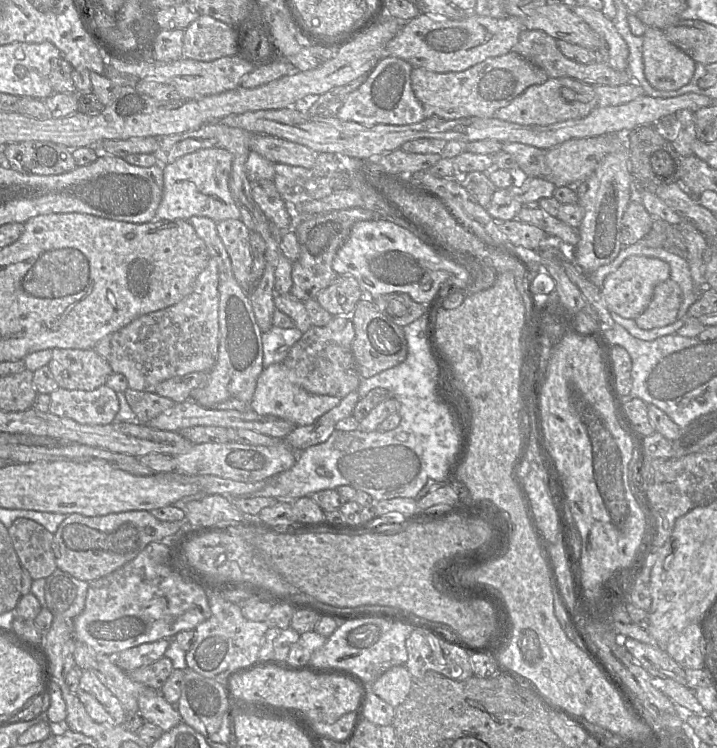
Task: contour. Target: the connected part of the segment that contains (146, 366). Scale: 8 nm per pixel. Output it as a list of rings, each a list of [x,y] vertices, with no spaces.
[[[210,258],[198,275],[191,294],[170,307],[140,316],[101,339],[93,349],[107,360],[114,373],[127,378],[129,388],[138,391],[155,392],[156,387],[167,379],[192,372],[209,372],[216,364],[220,343],[218,284],[218,264],[216,259]]]

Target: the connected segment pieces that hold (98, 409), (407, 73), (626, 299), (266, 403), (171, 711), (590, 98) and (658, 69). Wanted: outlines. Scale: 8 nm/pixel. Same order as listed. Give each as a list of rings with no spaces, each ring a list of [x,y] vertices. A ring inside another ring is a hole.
[[[106,384],[92,391],[61,387],[50,394],[49,412],[80,424],[106,425],[114,422],[119,411],[116,392]]]
[[[394,56],[382,58],[369,73],[366,81],[347,96],[336,117],[366,126],[408,125],[425,120],[423,107],[412,90],[412,70],[413,66],[403,59]]]
[[[630,256],[604,280],[601,292],[609,312],[635,320],[648,307],[655,287],[670,278],[669,265],[658,258]]]
[[[274,363],[260,374],[251,402],[251,409],[259,415],[273,415],[296,426],[314,423],[323,414],[340,403],[341,398],[328,395],[311,394],[291,379],[291,372],[284,363]]]
[[[147,689],[138,698],[138,714],[164,732],[182,722],[176,706],[165,700],[159,690]]]
[[[548,78],[543,84],[532,85],[499,109],[494,117],[521,125],[550,125],[566,120],[583,118],[598,106],[594,86],[573,78]]]
[[[648,27],[642,37],[644,75],[652,87],[670,91],[690,82],[696,63],[666,38],[664,30]]]

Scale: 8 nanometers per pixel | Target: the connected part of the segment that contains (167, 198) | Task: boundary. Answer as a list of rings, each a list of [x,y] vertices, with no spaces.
[[[208,148],[187,154],[163,166],[163,195],[156,211],[156,219],[188,220],[193,216],[207,217],[215,222],[241,219],[229,188],[232,162],[233,155],[228,150]]]

